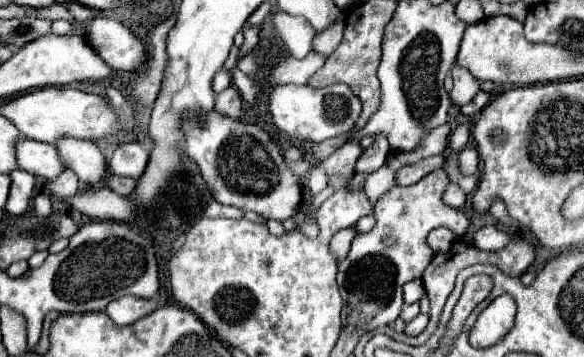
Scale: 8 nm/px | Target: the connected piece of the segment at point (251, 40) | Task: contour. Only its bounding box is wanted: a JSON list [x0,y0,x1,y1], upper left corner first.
[238,26,258,60]

